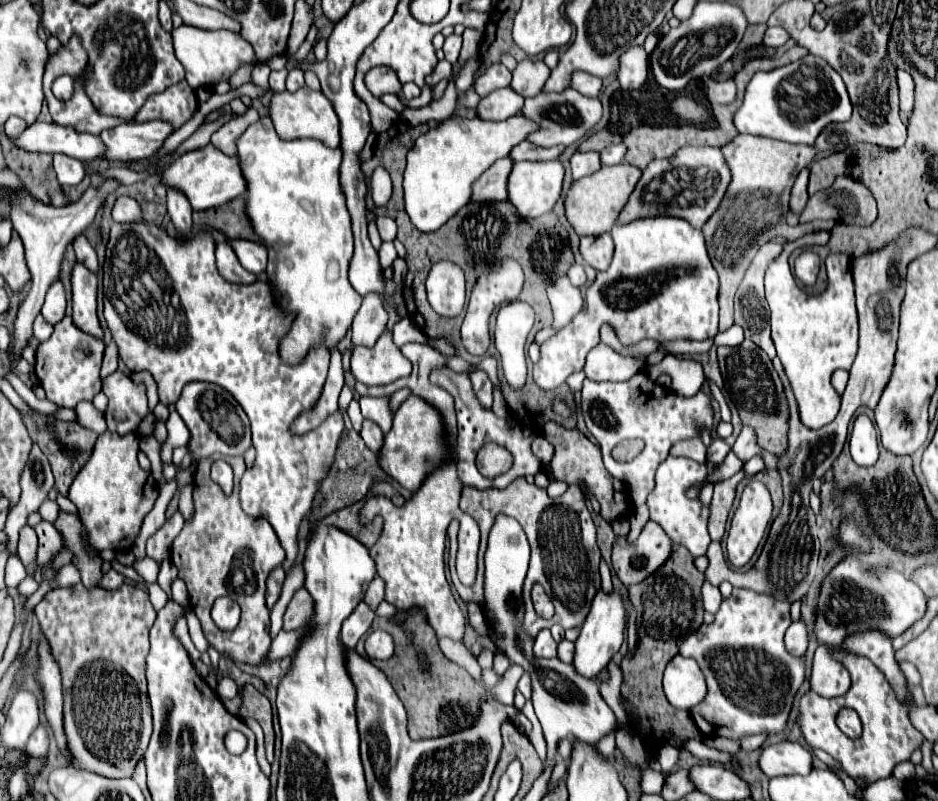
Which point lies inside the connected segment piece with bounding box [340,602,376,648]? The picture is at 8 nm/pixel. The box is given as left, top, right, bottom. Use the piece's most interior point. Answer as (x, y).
(360, 620)

